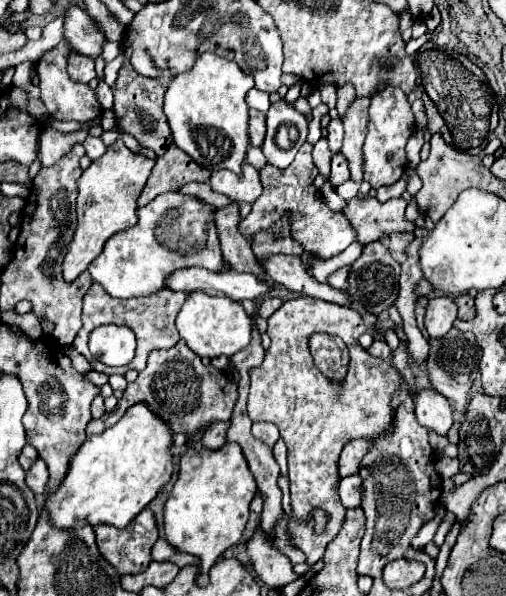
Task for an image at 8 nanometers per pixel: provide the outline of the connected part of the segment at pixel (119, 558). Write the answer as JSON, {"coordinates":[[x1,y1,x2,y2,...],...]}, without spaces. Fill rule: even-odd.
{"coordinates":[[144,508,126,528,112,528,110,524,98,524,94,532,98,550,120,574,144,572,152,562,152,544,156,544,158,540,158,526,154,520,154,512,150,508]]}

